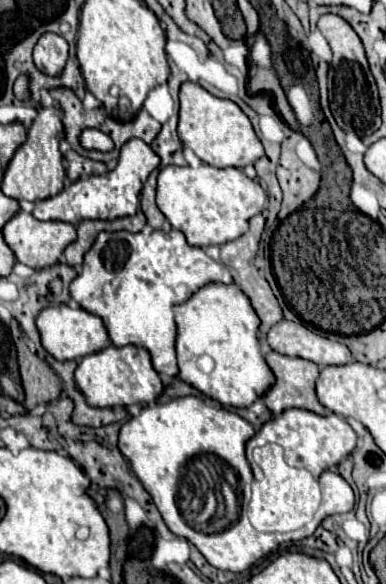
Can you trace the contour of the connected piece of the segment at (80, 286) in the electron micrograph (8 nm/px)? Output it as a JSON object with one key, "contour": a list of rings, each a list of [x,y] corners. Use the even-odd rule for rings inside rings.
{"contour":[[[153,230],[151,234],[99,232],[95,244],[85,254],[83,270],[71,282],[69,292],[83,310],[103,318],[115,346],[141,346],[149,350],[159,374],[177,376],[177,324],[170,306],[183,304],[199,288],[211,282],[231,284],[233,276],[227,266],[209,258],[203,248],[189,246],[179,230]]]}

